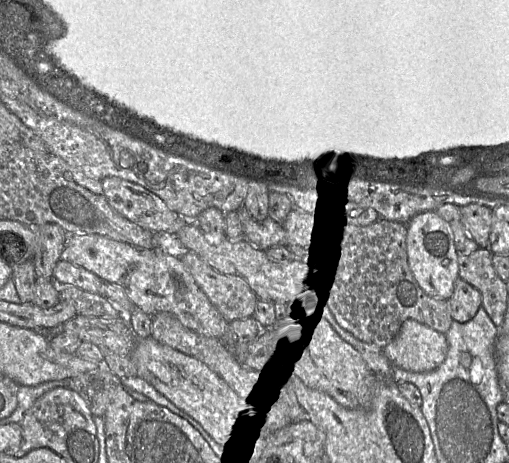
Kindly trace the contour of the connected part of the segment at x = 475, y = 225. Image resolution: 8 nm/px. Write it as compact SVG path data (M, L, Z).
M469 204L459 208L461 220L470 237L482 249L488 249L492 222L492 209Z

